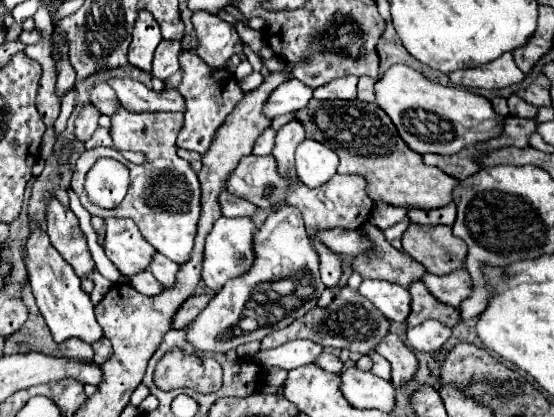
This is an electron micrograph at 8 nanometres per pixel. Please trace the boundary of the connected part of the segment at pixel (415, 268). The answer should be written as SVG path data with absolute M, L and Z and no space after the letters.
M368 224L368 230L364 234L372 236L372 242L376 248L368 254L360 254L354 258L354 270L362 274L362 278L374 278L374 280L386 280L400 284L402 288L410 288L412 282L422 280L426 274L426 268L412 260L406 252L398 252L378 230L376 226Z

